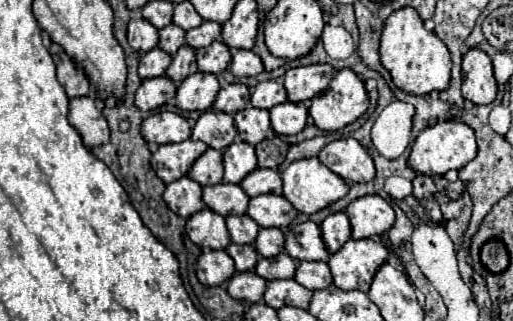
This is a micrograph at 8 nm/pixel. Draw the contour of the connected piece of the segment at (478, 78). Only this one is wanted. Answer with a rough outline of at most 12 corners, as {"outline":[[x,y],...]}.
{"outline":[[463,56],[463,98],[491,104],[497,96],[491,58]]}

